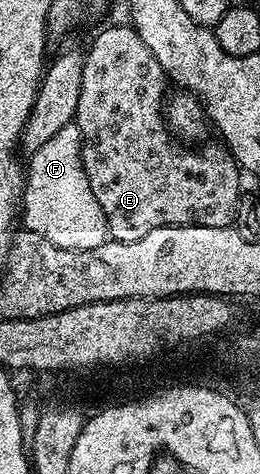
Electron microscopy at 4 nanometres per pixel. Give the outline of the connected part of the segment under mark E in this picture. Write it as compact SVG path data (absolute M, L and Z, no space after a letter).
M130 26L110 27L101 29L96 34L91 49L89 47L86 49L83 58L83 73L81 74L81 98L77 98L77 114L73 121L79 127L79 133L83 139L83 165L85 166L85 174L89 178L89 190L93 190L93 198L97 198L97 203L101 205L101 210L105 214L110 239L120 240L121 242L137 242L141 238L145 238L145 234L149 234L149 230L181 226L182 224L232 227L235 223L235 215L241 195L241 189L239 189L241 169L235 163L235 157L227 151L226 147L220 146L218 143L216 143L217 145L208 143L203 146L208 146L208 148L203 148L200 152L186 152L185 149L178 148L175 145L178 143L167 131L165 123L165 95L163 96L165 77L157 58L153 58L153 54L149 54L149 46L145 46L145 42L141 42L141 38L136 34L134 28Z

